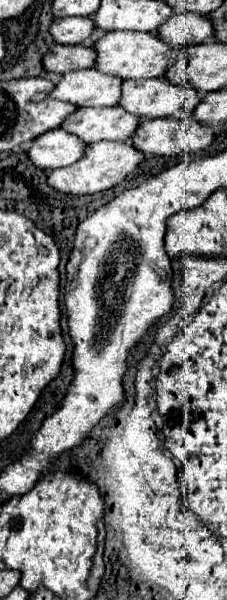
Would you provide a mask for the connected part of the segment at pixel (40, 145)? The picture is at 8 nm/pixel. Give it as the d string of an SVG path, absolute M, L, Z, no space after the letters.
M51 129L33 139L31 149L27 149L27 157L39 169L59 169L81 159L83 147L85 143L75 135L63 129Z

